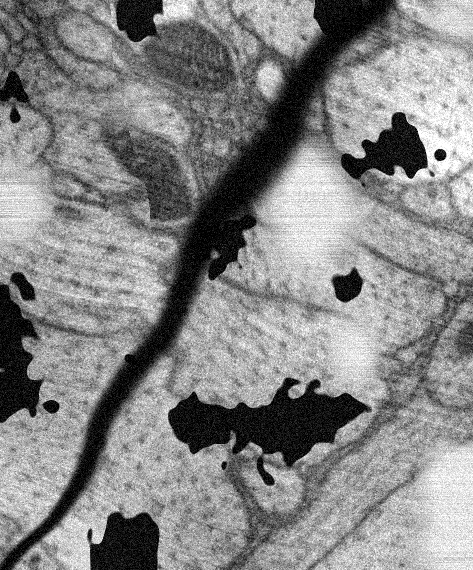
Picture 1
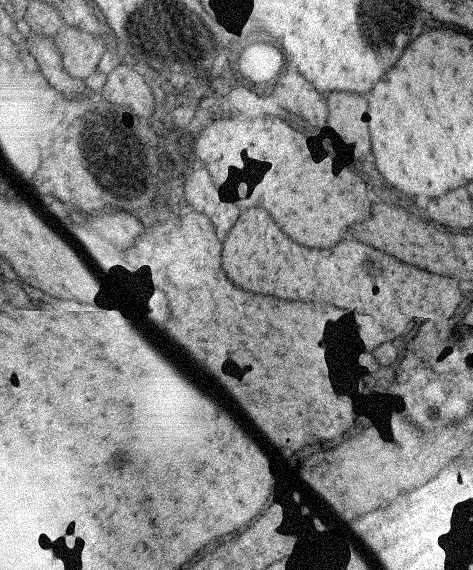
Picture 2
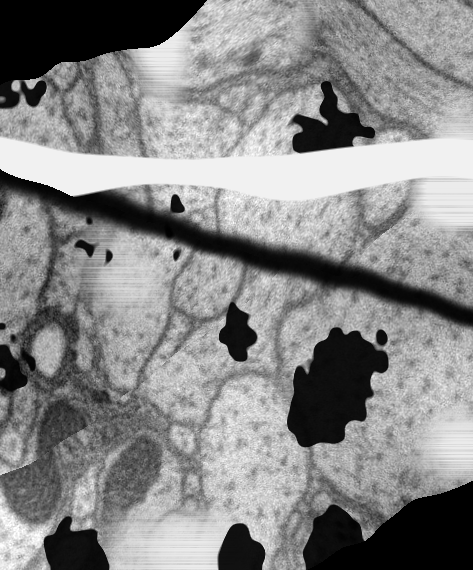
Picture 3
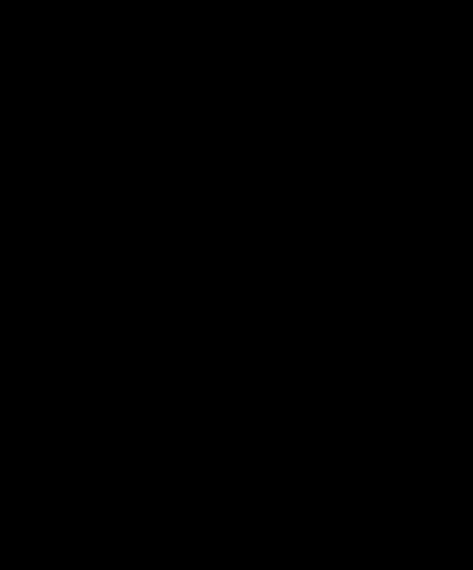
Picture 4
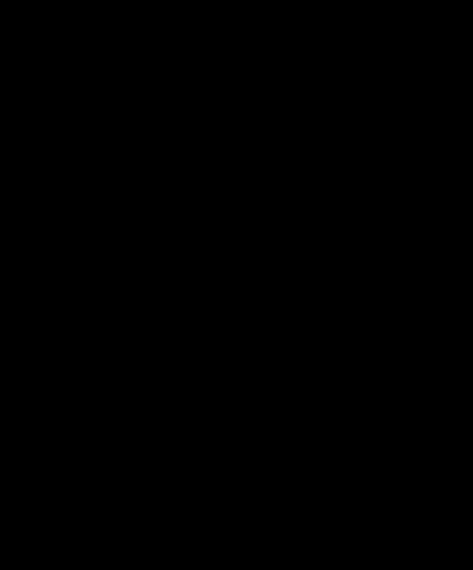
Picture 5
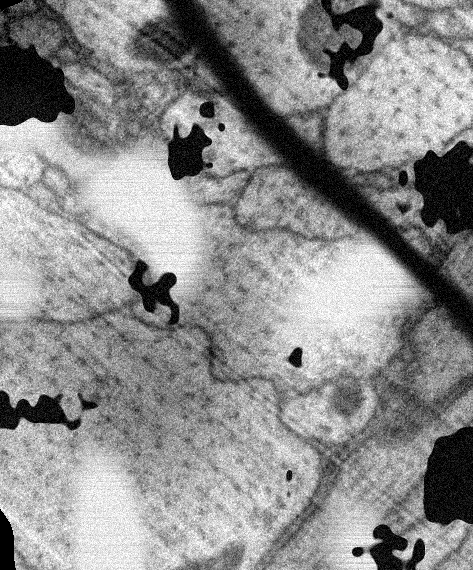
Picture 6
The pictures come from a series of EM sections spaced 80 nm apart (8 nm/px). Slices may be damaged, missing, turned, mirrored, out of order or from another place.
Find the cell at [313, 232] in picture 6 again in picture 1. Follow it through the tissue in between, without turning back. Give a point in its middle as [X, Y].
[393, 306]

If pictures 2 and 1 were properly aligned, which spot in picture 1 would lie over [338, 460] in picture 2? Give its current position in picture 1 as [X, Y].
[358, 457]

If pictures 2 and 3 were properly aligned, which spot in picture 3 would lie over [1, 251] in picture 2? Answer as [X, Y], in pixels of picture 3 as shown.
[286, 513]

